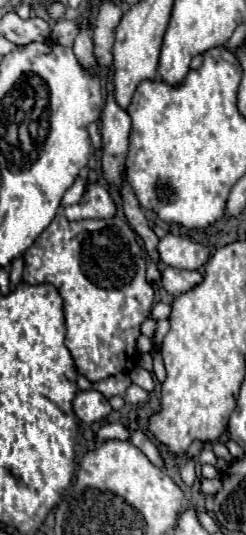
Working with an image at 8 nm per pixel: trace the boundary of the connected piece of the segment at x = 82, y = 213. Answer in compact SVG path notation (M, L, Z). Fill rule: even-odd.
M92 183L82 201L76 205L68 205L64 207L64 215L68 221L80 221L80 219L110 219L114 215L116 207L114 201L108 193L106 187Z

